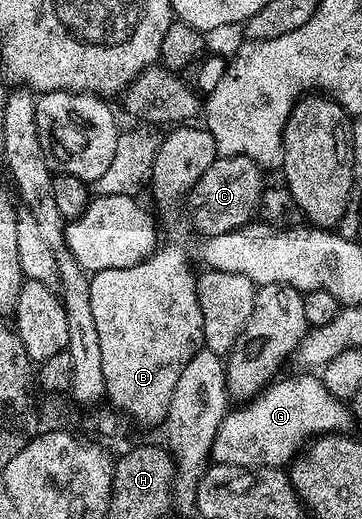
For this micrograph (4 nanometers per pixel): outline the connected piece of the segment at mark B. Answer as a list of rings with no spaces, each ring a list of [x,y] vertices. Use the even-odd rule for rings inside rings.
[[[188,225],[164,227],[163,234],[166,242],[160,245],[159,249],[146,258],[143,262],[133,264],[129,268],[109,268],[94,271],[90,275],[91,287],[89,288],[89,304],[93,304],[93,321],[97,324],[97,336],[101,340],[101,372],[105,376],[105,398],[109,403],[112,402],[117,409],[123,414],[128,414],[135,422],[140,422],[143,426],[159,426],[162,427],[167,420],[169,412],[169,404],[173,400],[173,391],[177,388],[178,378],[181,372],[185,370],[189,360],[193,360],[193,356],[201,349],[204,349],[204,322],[201,304],[198,302],[198,288],[196,286],[196,271],[191,271],[188,263],[187,250],[189,244],[187,236],[191,233]]]

